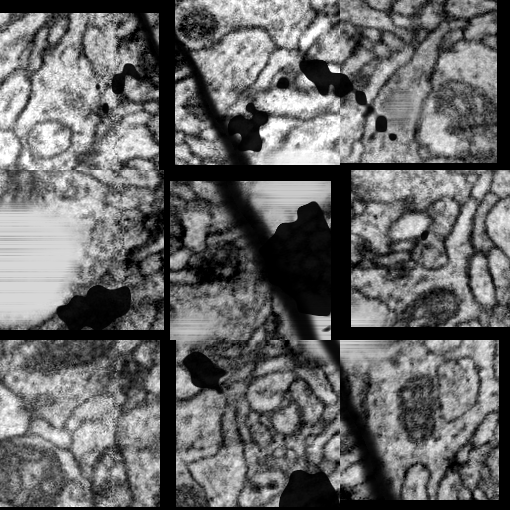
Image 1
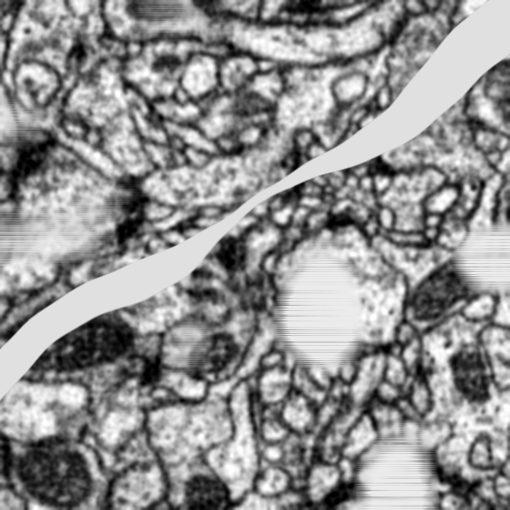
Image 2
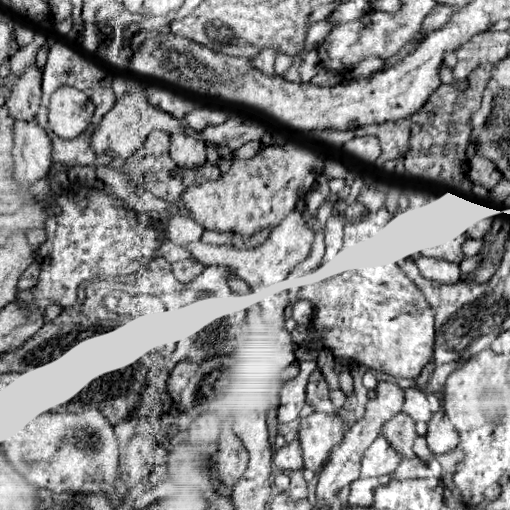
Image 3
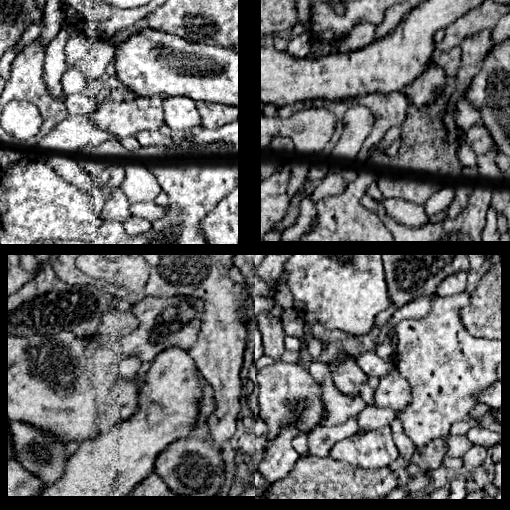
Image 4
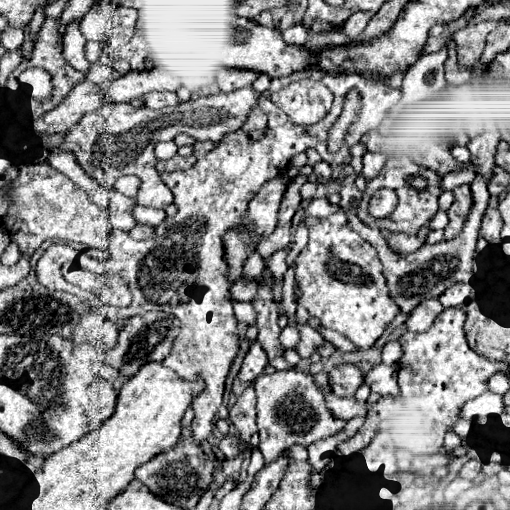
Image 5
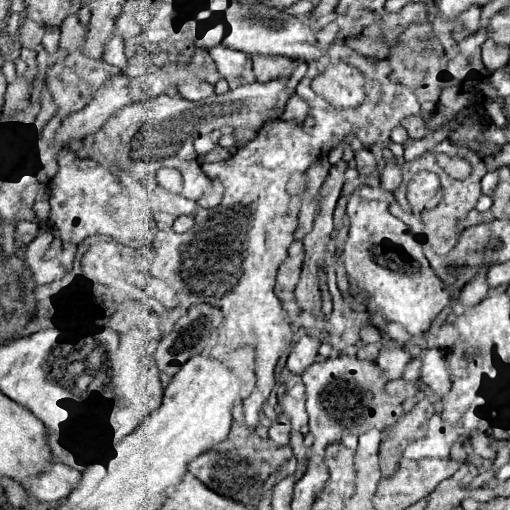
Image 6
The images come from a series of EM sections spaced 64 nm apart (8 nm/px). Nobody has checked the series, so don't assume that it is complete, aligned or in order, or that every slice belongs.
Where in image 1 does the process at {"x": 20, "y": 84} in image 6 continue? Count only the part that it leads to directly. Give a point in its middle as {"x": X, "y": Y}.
{"x": 11, "y": 97}

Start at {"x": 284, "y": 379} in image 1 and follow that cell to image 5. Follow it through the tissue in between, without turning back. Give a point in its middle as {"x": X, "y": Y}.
{"x": 254, "y": 366}

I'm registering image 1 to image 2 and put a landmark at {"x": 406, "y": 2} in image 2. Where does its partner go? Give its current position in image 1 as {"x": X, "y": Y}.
{"x": 390, "y": 63}

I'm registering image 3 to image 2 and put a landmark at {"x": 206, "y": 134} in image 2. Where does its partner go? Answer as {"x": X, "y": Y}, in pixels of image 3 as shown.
{"x": 234, "y": 141}

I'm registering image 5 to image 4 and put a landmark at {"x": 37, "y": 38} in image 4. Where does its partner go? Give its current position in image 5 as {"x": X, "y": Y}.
{"x": 59, "y": 1}

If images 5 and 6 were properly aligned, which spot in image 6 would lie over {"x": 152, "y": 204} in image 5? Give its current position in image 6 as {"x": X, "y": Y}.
{"x": 194, "y": 195}

